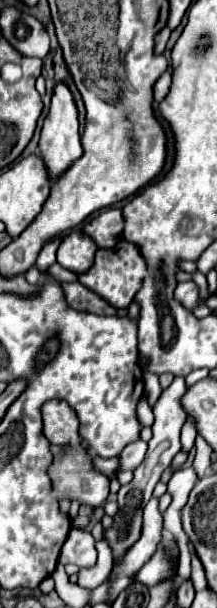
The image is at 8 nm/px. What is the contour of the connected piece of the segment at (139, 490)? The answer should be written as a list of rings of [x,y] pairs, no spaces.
[[[175,376],[175,380],[171,382],[171,386],[169,386],[167,390],[163,390],[159,402],[157,402],[155,408],[153,408],[153,414],[155,414],[153,438],[147,442],[149,448],[147,448],[145,460],[141,462],[141,466],[135,468],[133,480],[131,480],[129,484],[121,486],[119,492],[117,492],[119,514],[115,514],[115,516],[113,516],[113,524],[111,524],[107,530],[103,530],[103,538],[107,540],[107,544],[109,544],[111,552],[113,552],[113,564],[139,540],[143,506],[149,502],[149,498],[151,498],[151,494],[153,494],[153,488],[155,488],[155,484],[159,482],[163,470],[171,464],[173,456],[181,450],[179,432],[181,432],[181,426],[185,424],[185,412],[183,412],[183,406],[179,406],[179,398],[183,396],[183,390],[187,390],[183,376]]]

